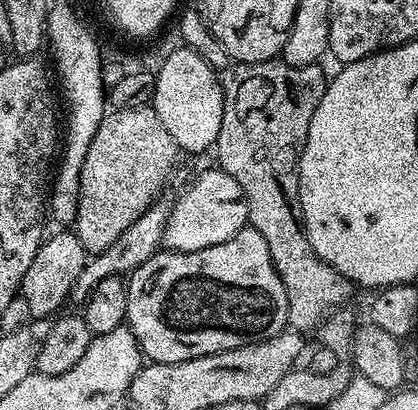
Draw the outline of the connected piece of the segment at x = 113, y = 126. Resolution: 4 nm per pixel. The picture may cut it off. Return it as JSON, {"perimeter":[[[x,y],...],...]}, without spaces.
{"perimeter":[[[148,105],[137,109],[121,109],[120,111],[112,110],[110,113],[104,114],[101,125],[93,137],[93,143],[89,145],[89,153],[85,153],[85,165],[81,165],[79,204],[77,205],[77,217],[73,224],[75,236],[79,238],[81,245],[88,253],[100,255],[102,251],[109,249],[109,245],[113,245],[113,241],[117,241],[117,237],[121,237],[121,233],[125,233],[125,229],[129,229],[129,225],[133,225],[133,221],[137,221],[137,217],[141,217],[141,213],[148,211],[152,203],[162,196],[159,194],[162,193],[163,186],[166,185],[167,178],[170,177],[171,170],[175,167],[175,155],[177,156],[177,148],[173,137],[169,137],[169,129],[165,129],[165,125],[161,125],[161,117],[157,117],[154,106]]]}

